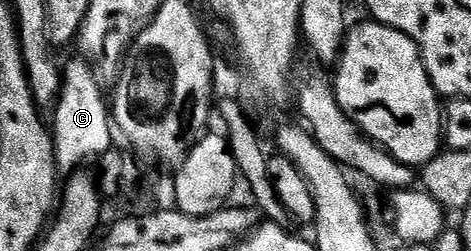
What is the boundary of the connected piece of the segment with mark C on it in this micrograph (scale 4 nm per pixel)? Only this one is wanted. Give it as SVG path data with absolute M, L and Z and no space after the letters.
M78 59L69 61L62 69L63 87L59 90L55 106L55 128L53 124L55 166L60 173L66 174L74 173L80 167L78 164L95 160L98 156L106 157L112 151L113 117L109 111L108 97L103 97L104 85L86 59Z

